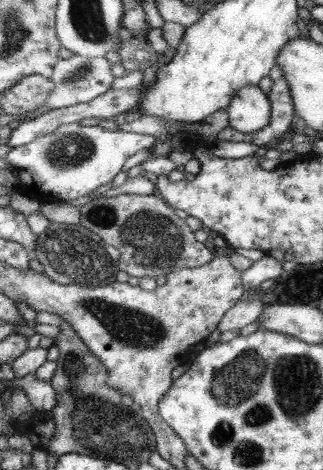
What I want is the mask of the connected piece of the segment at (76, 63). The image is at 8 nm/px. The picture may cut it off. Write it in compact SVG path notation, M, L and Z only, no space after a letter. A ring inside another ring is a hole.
M74 55L68 59L58 60L54 65L54 73L50 77L54 82L55 89L51 91L50 99L45 105L44 111L60 109L77 105L80 103L87 103L99 95L104 94L107 90L111 90L111 83L113 83L113 73L111 72L111 62L105 56L77 56Z

